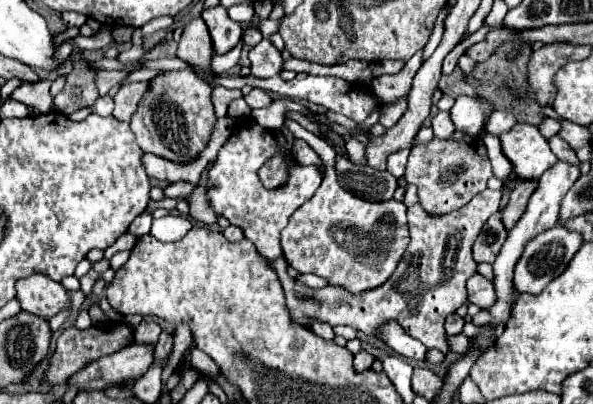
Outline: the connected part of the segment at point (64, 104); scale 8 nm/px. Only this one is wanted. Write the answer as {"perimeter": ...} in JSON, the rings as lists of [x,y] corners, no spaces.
{"perimeter":[[[78,50],[72,52],[72,58],[74,58],[74,68],[68,74],[66,86],[54,98],[54,108],[64,116],[70,116],[80,108],[92,106],[98,98],[98,90],[94,86],[94,72],[90,72],[88,64],[80,60]]]}

